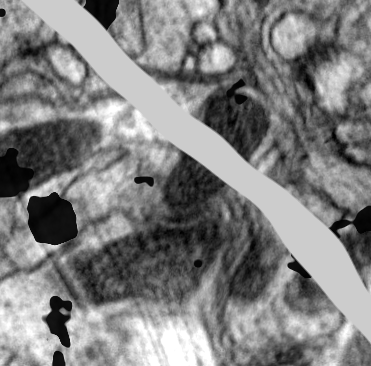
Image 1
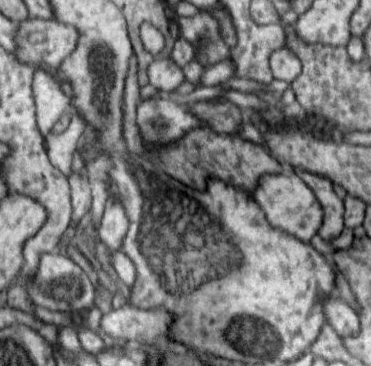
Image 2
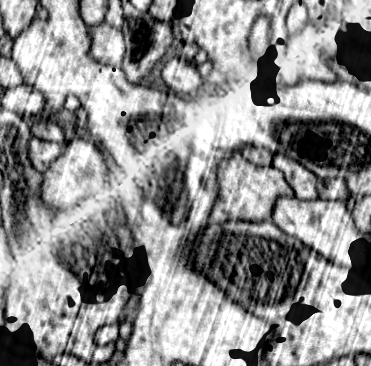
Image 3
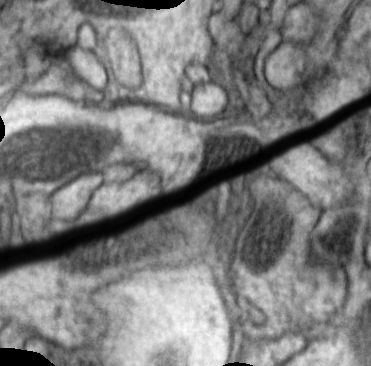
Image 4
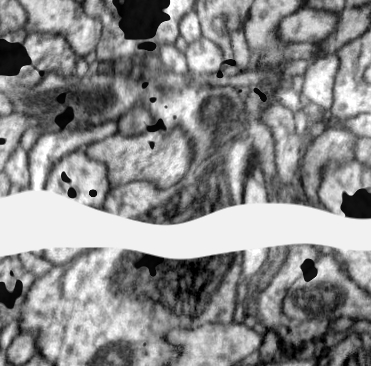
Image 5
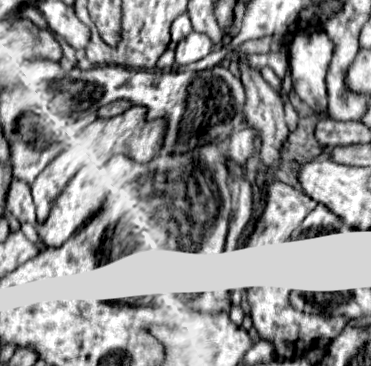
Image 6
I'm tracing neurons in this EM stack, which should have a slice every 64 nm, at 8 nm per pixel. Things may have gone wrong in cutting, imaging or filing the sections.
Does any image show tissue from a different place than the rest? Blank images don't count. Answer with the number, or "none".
none

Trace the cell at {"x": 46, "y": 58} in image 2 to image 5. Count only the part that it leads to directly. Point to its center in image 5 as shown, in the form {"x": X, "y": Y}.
{"x": 305, "y": 26}

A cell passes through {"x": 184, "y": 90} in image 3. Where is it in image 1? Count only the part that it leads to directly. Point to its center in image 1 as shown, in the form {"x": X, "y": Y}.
{"x": 216, "y": 59}

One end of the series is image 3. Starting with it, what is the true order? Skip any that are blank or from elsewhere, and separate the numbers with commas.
3, 4, 1, 6, 5, 2

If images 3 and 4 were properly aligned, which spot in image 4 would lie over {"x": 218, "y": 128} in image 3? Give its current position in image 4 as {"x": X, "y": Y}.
{"x": 154, "y": 150}

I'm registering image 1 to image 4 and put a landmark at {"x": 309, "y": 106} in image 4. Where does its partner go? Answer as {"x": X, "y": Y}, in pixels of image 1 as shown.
{"x": 311, "y": 77}

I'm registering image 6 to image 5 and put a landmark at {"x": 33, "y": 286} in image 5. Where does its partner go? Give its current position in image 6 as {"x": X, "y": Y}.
{"x": 37, "y": 265}

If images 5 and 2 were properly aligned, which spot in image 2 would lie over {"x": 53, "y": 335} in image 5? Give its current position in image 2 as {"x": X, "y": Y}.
{"x": 317, "y": 313}

